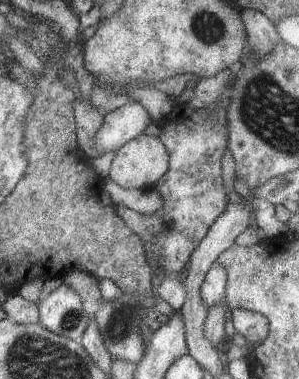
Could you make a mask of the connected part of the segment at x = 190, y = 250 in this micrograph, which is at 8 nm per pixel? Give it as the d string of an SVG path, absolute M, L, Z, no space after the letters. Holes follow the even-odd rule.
M243 59L230 68L231 77L223 96L210 111L190 109L187 106L168 108L169 123L160 129L159 139L170 154L170 169L154 188L163 197L165 207L157 213L139 213L126 205L118 205L118 214L136 231L145 246L145 257L152 273L167 273L175 278L189 263L197 247L204 242L212 226L228 210L228 185L223 181L223 154L227 148L226 108L233 99L233 87L237 83ZM157 255L155 259L151 257Z

